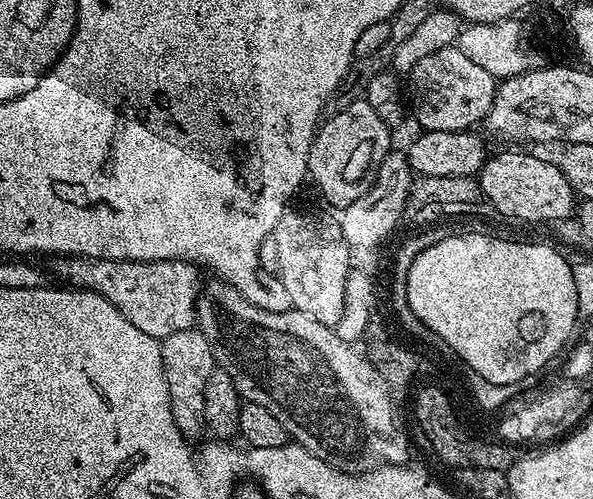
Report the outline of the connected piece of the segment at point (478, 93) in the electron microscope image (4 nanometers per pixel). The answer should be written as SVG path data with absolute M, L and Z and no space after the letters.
M458 45L441 48L441 52L429 52L429 56L425 56L425 60L411 70L409 81L409 114L420 122L423 130L471 130L478 122L480 125L486 119L489 108L493 108L497 79L475 61L469 60Z

